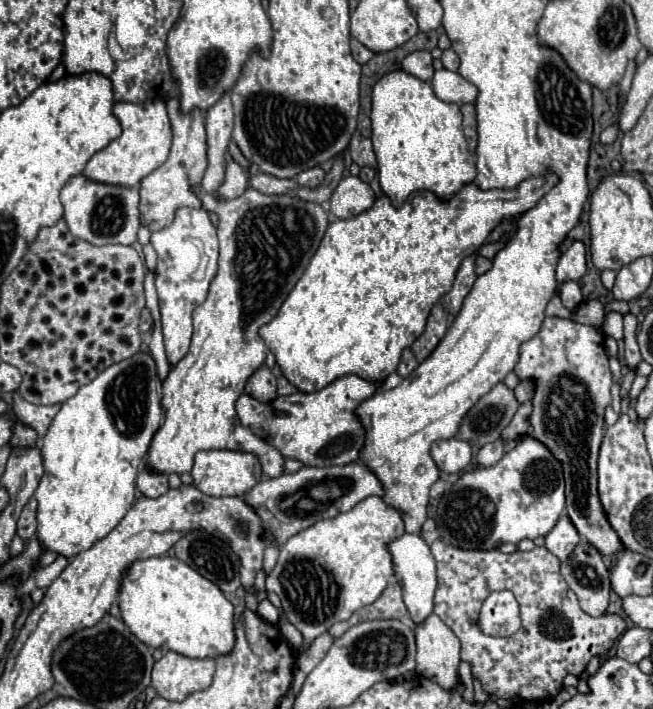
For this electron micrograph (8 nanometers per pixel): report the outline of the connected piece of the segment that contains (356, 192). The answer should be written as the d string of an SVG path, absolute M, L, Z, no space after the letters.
M348 175L338 183L330 197L330 213L334 213L338 219L356 217L364 209L370 209L374 199L374 191L368 183L364 183L360 177Z

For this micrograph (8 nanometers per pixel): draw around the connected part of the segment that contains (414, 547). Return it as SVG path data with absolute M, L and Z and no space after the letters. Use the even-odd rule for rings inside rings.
M406 533L404 537L398 537L388 545L394 561L394 575L398 583L402 585L404 605L408 607L408 613L414 621L414 625L422 625L426 617L432 613L434 607L434 591L436 591L436 563L430 553L430 547L424 543L420 535Z

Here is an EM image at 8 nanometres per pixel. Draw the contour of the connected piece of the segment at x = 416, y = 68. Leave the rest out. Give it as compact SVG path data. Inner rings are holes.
M414 51L404 57L402 69L422 81L432 81L432 75L434 75L432 55L428 51Z

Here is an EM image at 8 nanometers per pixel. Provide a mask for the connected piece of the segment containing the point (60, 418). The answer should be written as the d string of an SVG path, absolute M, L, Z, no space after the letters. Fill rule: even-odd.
M140 351L130 359L110 365L88 385L80 387L74 397L62 403L40 449L44 455L44 477L34 493L38 501L38 539L44 549L52 549L64 557L74 557L104 539L126 515L134 503L136 473L148 455L154 433L162 423L160 381L154 357Z

